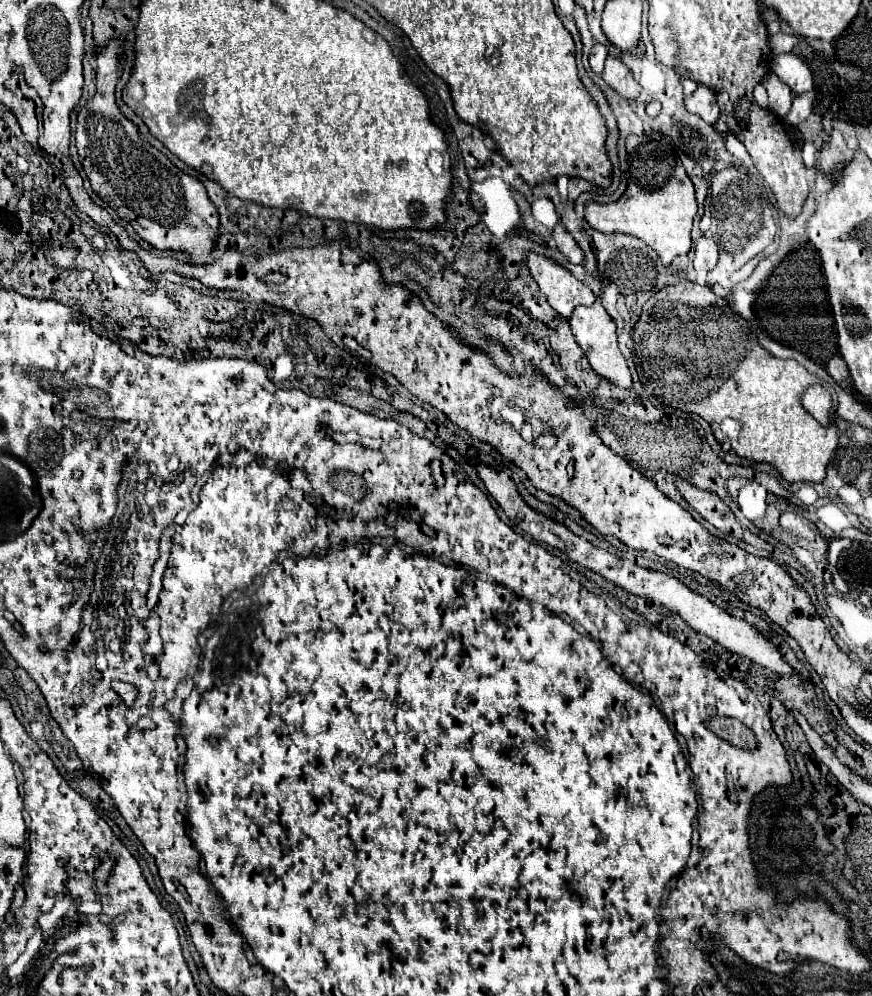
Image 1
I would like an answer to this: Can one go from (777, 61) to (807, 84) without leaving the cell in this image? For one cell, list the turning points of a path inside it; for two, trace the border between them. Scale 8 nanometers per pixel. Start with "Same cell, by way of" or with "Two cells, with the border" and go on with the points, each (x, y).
Same cell, by way of (796, 73)

